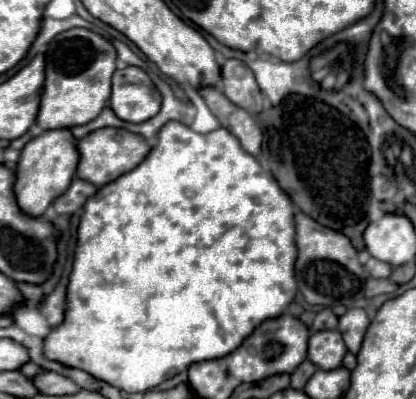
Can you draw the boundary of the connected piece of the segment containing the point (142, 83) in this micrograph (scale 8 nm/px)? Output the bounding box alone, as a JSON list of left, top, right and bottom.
[110,67,162,123]

